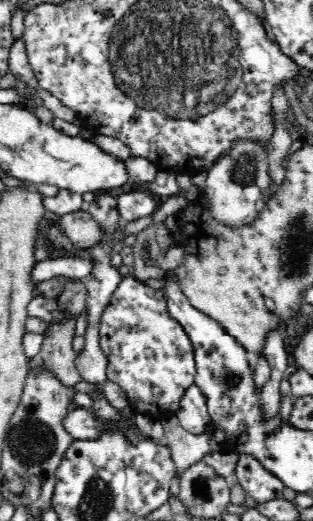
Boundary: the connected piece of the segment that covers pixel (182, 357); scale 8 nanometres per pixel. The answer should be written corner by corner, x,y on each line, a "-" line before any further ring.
131,271
110,297
99,318
99,347
107,357
106,377
118,383
125,391
135,414
144,414
153,420
165,419
180,409
180,401
186,395
197,375
194,342
190,334
175,318
171,317
161,290
139,281

